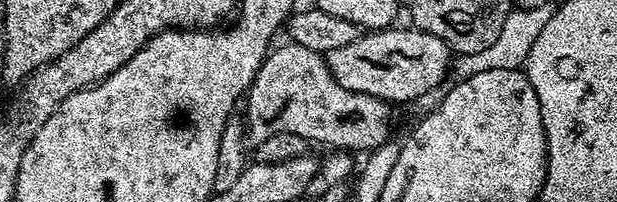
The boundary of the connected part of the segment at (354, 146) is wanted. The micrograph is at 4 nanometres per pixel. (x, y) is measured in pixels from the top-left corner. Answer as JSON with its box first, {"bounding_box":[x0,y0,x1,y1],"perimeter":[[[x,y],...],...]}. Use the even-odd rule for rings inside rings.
{"bounding_box":[243,40,393,152],"perimeter":[[[290,40],[268,53],[246,93],[246,100],[243,113],[246,135],[255,144],[277,133],[291,133],[335,150],[370,152],[390,139],[393,110],[388,101],[346,90],[332,77],[322,53]]]}

